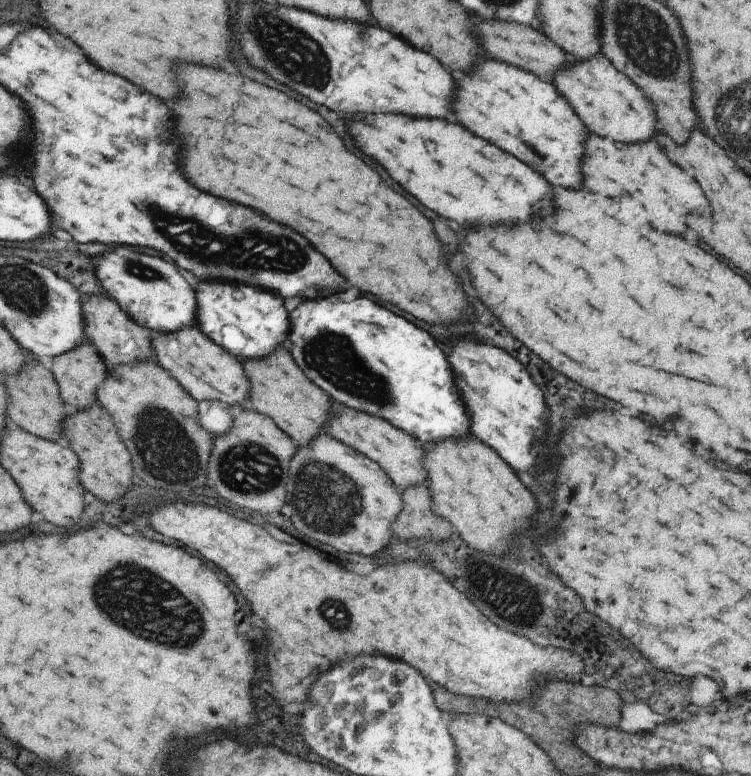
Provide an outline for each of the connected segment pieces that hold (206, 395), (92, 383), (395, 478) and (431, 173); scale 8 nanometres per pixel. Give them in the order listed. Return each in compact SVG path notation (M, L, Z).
M195 325L183 327L173 333L155 331L148 335L146 341L152 348L153 360L164 368L193 400L199 402L211 399L228 406L247 405L249 385L240 359L211 342Z
M89 342L78 344L66 353L52 358L50 373L58 386L59 398L69 410L83 410L91 403L96 402L95 389L101 381L107 378L107 365L99 356L96 348Z
M330 397L329 402L330 417L322 426L323 432L376 462L379 468L390 478L399 494L410 486L421 483L427 485L426 474L422 469L422 448L417 439L396 429L389 421L385 421L381 417L377 418L371 414L357 412L351 407L331 400Z
M353 114L353 116L351 116L351 120L345 124L345 128L347 128L347 132L351 134L351 138L353 138L353 134L355 134L355 146L357 146L357 148L359 148L365 156L371 156L371 158L373 158L373 160L375 160L375 162L377 162L383 170L387 168L387 174L389 174L389 176L391 176L391 178L393 178L393 180L395 180L395 182L397 182L397 184L399 184L399 186L401 186L407 194L411 194L413 198L417 198L417 200L419 200L425 208L435 210L435 214L439 214L439 216L443 216L443 218L451 218L451 220L455 220L455 222L457 222L457 224L461 224L461 226L463 226L463 224L487 224L487 226L493 226L493 224L505 224L505 222L509 222L509 220L517 220L517 222L527 220L533 212L539 212L539 206L541 206L541 202L547 198L547 192L549 192L547 182L545 182L545 180L543 180L537 172L533 172L529 166L525 166L523 162L517 162L511 154L505 154L505 152L503 152L503 150L499 150L497 146L491 146L491 142L485 142L483 138L475 138L475 134L469 134L469 132L467 132L465 128L461 128L459 124L451 124L451 122L447 122L447 120L435 120L435 118L411 118L411 116L403 116L403 114Z

